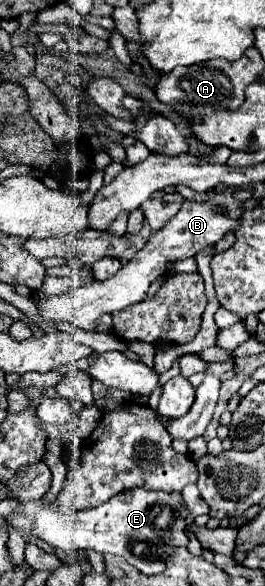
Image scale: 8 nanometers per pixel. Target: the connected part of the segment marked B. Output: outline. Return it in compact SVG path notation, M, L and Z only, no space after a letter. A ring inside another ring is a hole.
M227 190L225 194L211 192L211 200L197 204L197 202L185 202L183 208L175 218L171 218L163 230L157 234L151 234L147 246L139 250L113 278L105 282L91 282L81 288L69 290L59 296L45 296L41 294L37 300L39 318L43 324L71 324L79 330L97 332L97 326L101 324L103 314L113 314L117 310L129 308L137 302L141 302L147 296L147 290L153 280L161 278L165 274L165 264L171 260L185 260L195 256L199 250L203 250L209 244L219 242L227 230L235 230L239 226L241 218L241 202L233 200L233 190Z

